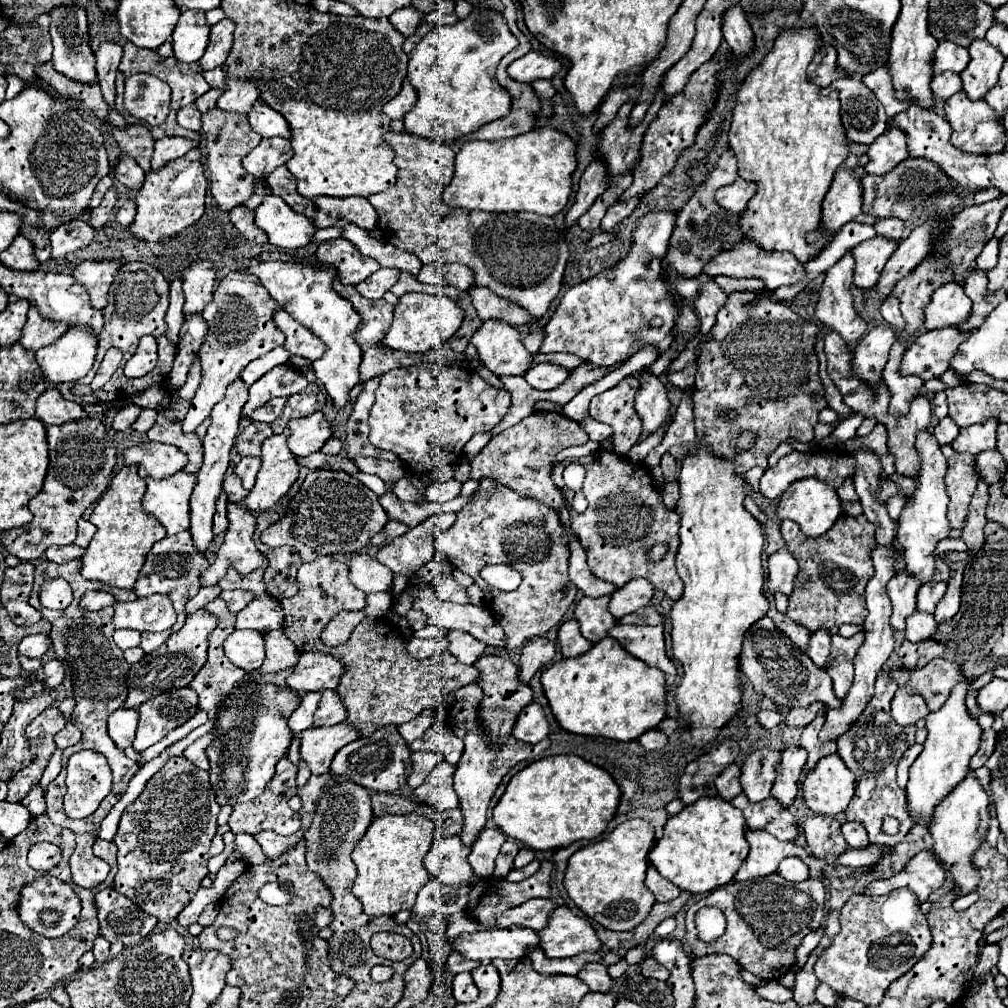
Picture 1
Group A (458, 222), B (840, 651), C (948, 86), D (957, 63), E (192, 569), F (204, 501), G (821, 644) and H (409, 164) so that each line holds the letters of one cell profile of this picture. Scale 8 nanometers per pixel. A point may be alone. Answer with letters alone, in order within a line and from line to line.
A H
B
C
D
E
F
G

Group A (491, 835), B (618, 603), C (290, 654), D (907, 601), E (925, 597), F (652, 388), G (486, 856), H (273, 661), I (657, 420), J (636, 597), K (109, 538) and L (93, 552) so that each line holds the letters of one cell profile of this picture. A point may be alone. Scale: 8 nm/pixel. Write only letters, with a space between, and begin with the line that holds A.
A G
B J
C H
D
E
F I
K L

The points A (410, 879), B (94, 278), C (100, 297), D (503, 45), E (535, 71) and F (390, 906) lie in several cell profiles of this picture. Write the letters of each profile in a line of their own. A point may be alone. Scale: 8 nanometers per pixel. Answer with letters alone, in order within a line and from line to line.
A F
B C
D
E

